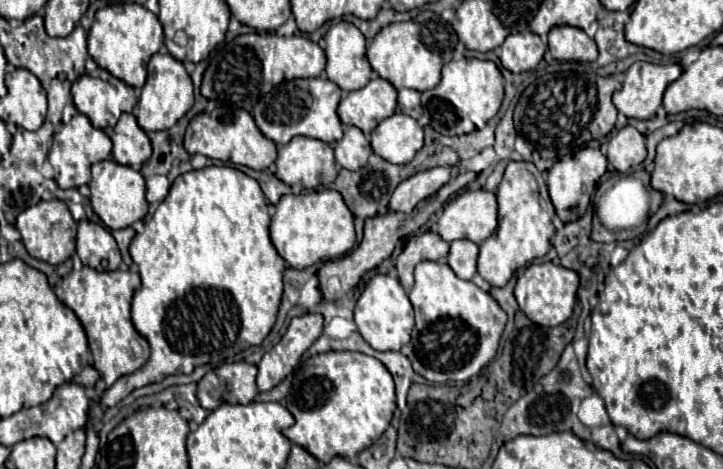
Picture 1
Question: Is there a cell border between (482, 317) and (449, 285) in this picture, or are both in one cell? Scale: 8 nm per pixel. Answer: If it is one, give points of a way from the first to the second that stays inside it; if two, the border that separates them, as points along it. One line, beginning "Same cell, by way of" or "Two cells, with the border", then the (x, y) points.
Same cell, by way of (473, 309)

